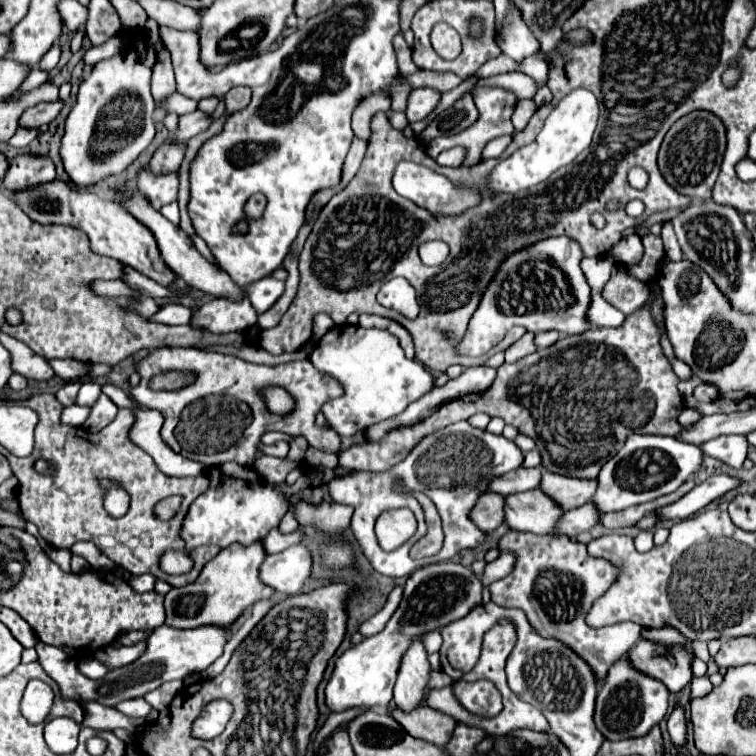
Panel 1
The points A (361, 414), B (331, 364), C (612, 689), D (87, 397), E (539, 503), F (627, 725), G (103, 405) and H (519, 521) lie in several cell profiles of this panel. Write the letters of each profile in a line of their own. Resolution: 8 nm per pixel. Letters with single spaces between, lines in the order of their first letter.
A B
C F
D
E H
G

